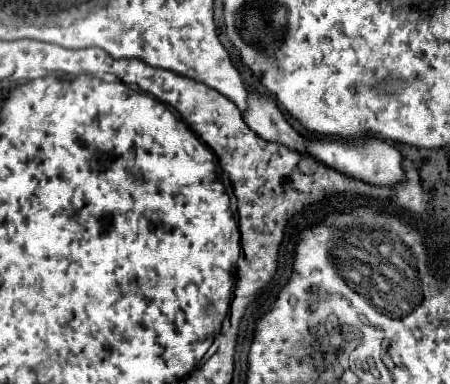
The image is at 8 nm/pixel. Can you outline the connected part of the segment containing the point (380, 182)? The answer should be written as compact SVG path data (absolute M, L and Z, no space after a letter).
M365 138L365 142L361 144L347 144L347 142L307 142L309 146L309 154L313 158L317 158L319 162L323 162L329 168L335 168L337 172L361 180L365 184L371 186L397 186L401 182L405 182L405 170L403 170L403 156L397 148L389 146L387 142L381 142L377 138Z

